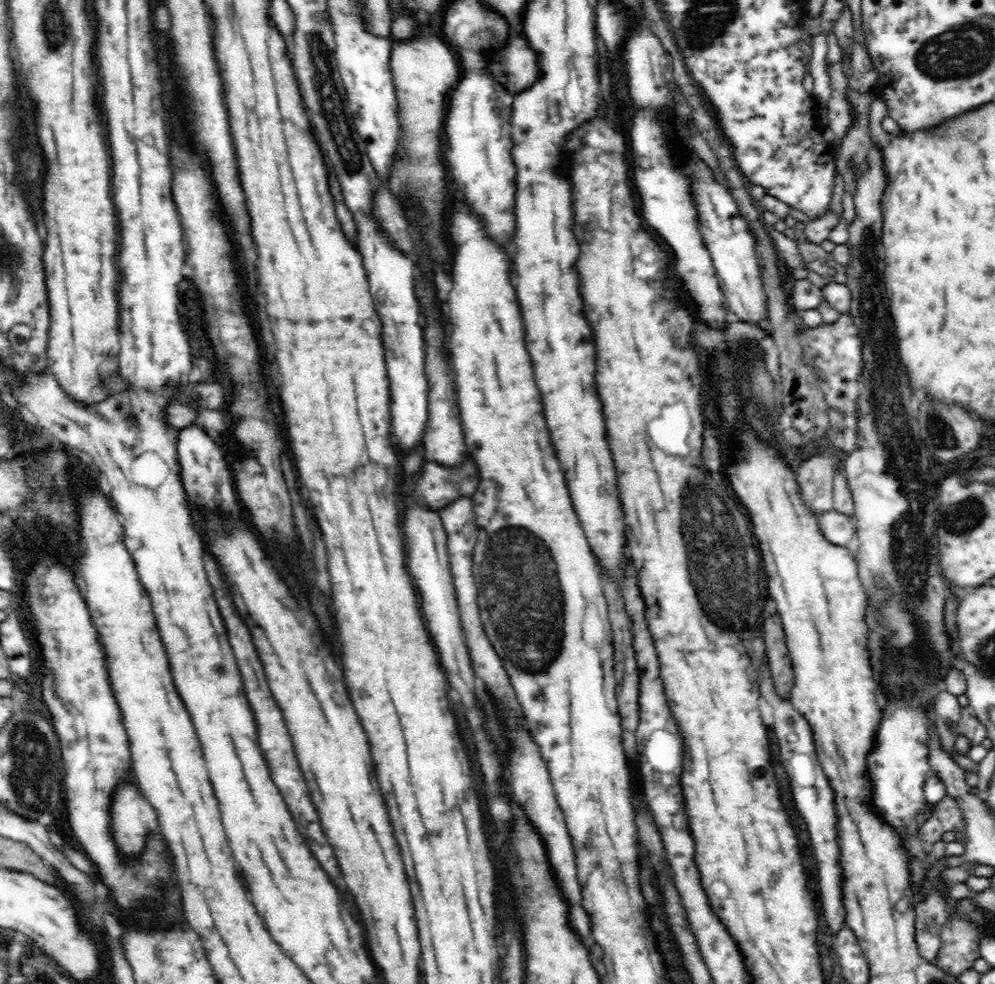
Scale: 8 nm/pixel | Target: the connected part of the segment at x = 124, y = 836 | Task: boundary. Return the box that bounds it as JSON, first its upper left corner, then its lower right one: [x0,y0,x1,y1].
[111,784,159,858]

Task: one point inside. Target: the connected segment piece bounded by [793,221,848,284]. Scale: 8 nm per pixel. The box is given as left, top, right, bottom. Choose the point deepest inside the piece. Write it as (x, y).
(816, 260)

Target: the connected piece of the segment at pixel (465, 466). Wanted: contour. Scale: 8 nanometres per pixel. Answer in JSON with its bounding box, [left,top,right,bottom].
[415,457,478,509]

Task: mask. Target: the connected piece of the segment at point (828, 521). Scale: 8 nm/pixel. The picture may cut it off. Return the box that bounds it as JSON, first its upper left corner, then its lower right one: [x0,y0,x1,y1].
[818,509,856,546]

